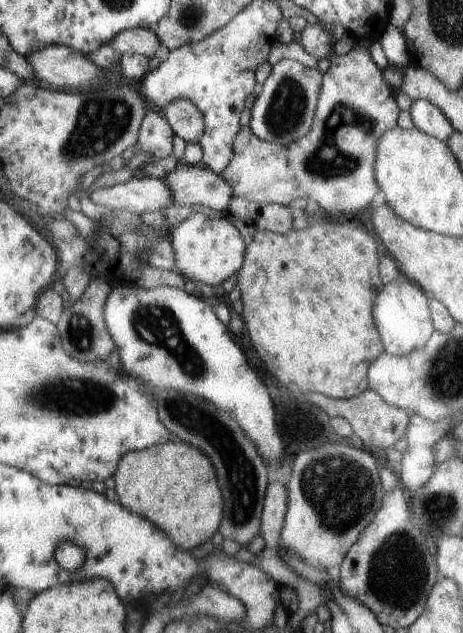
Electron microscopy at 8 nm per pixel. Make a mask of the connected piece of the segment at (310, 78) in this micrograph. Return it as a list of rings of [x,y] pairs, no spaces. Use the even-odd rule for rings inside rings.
[[[283,59],[275,64],[251,111],[251,126],[257,137],[286,146],[306,138],[316,122],[324,79],[318,68],[305,67],[299,61]]]

